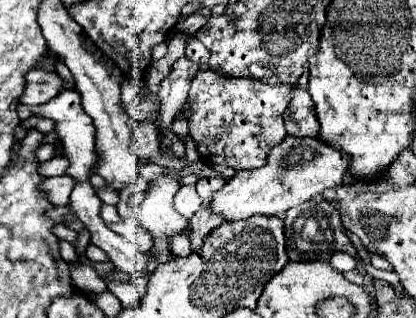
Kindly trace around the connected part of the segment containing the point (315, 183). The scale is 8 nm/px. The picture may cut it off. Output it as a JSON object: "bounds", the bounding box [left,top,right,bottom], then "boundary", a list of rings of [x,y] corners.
{"bounds":[209,136,349,222],"boundary":[[[287,136],[277,148],[271,150],[265,166],[255,170],[237,172],[227,184],[217,190],[209,202],[209,210],[221,216],[225,222],[247,220],[251,216],[283,216],[293,206],[311,200],[325,188],[339,186],[349,166],[349,156],[327,146],[319,138]]]}

